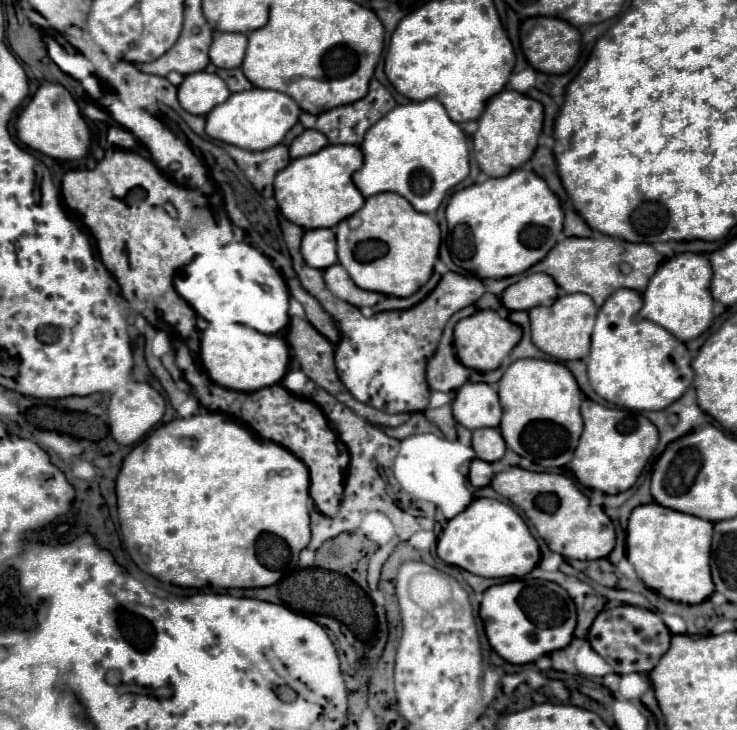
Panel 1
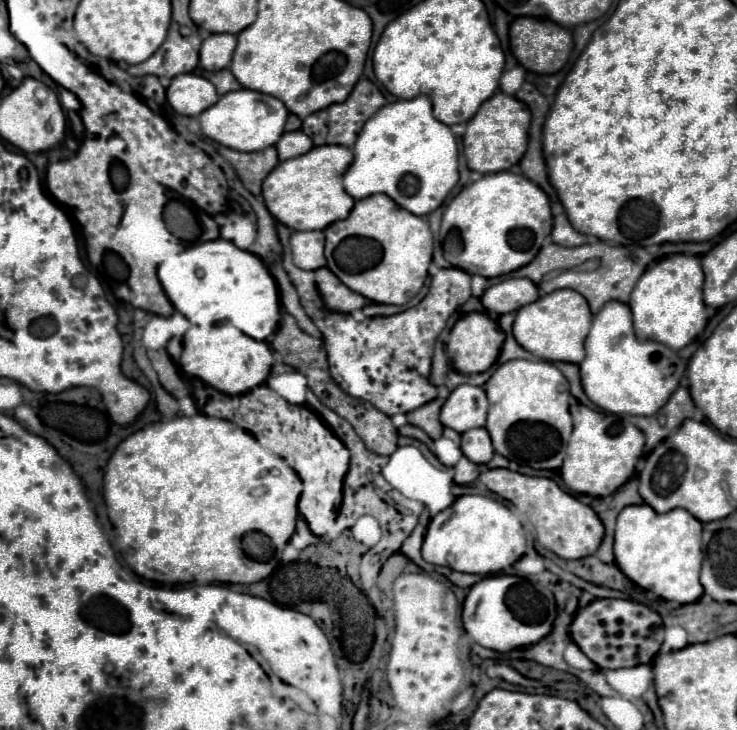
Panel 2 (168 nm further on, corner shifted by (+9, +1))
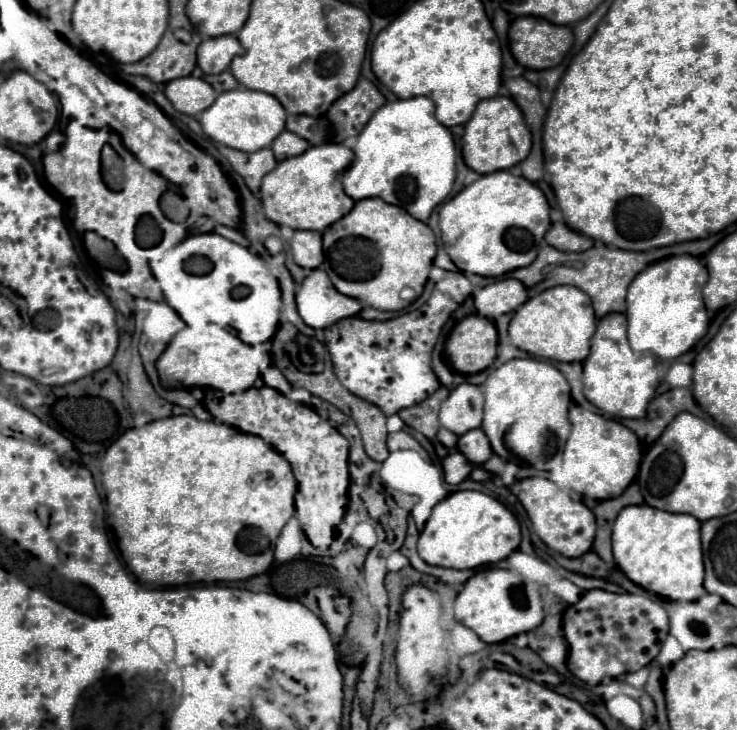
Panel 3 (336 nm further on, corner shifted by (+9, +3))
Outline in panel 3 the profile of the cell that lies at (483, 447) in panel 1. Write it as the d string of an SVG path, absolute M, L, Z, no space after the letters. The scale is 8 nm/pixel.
M469 430L467 434L459 436L457 442L457 450L475 466L481 466L483 462L487 462L493 456L491 444L487 440L487 436L483 434L483 430Z

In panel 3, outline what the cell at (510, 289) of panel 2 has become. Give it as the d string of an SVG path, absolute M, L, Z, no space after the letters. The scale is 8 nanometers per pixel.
M505 278L483 286L475 294L475 308L479 316L497 318L501 314L513 312L527 300L525 286L515 278Z

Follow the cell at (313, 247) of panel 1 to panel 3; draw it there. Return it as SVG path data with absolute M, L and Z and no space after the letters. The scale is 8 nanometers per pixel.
M297 230L291 240L293 260L307 270L319 268L323 262L323 248L321 248L321 234L319 232L307 232Z

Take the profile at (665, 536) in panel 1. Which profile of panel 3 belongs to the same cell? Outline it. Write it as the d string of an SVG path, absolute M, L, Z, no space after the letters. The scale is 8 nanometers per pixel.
M647 504L641 506L627 506L619 512L613 524L613 556L617 566L623 574L635 582L637 586L645 588L667 600L697 600L705 594L703 588L703 554L701 554L701 522L691 518L689 514L671 514L665 510L655 510Z

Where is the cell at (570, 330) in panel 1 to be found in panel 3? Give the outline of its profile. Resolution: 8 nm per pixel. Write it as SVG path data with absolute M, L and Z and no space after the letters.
M553 286L529 298L519 306L509 322L509 338L519 348L539 358L557 362L581 362L589 354L591 336L595 334L595 314L591 298L575 286Z

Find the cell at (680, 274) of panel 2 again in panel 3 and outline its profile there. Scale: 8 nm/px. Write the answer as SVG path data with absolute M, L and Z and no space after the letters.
M689 254L671 256L649 264L627 288L627 334L633 352L653 354L659 362L671 362L689 352L697 340L707 334L707 308L703 304L703 286L707 282L705 264Z

